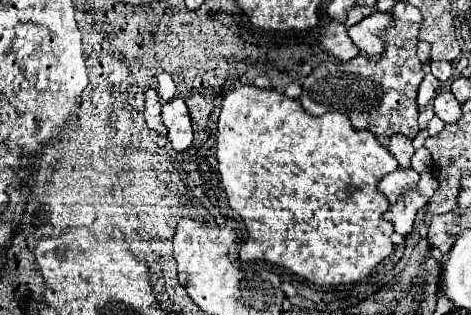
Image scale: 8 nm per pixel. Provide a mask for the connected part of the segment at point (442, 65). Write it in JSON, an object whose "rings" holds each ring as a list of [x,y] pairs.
{"rings":[[[431,62],[431,74],[433,74],[437,80],[445,82],[445,80],[451,78],[453,66],[451,66],[449,62]]]}

